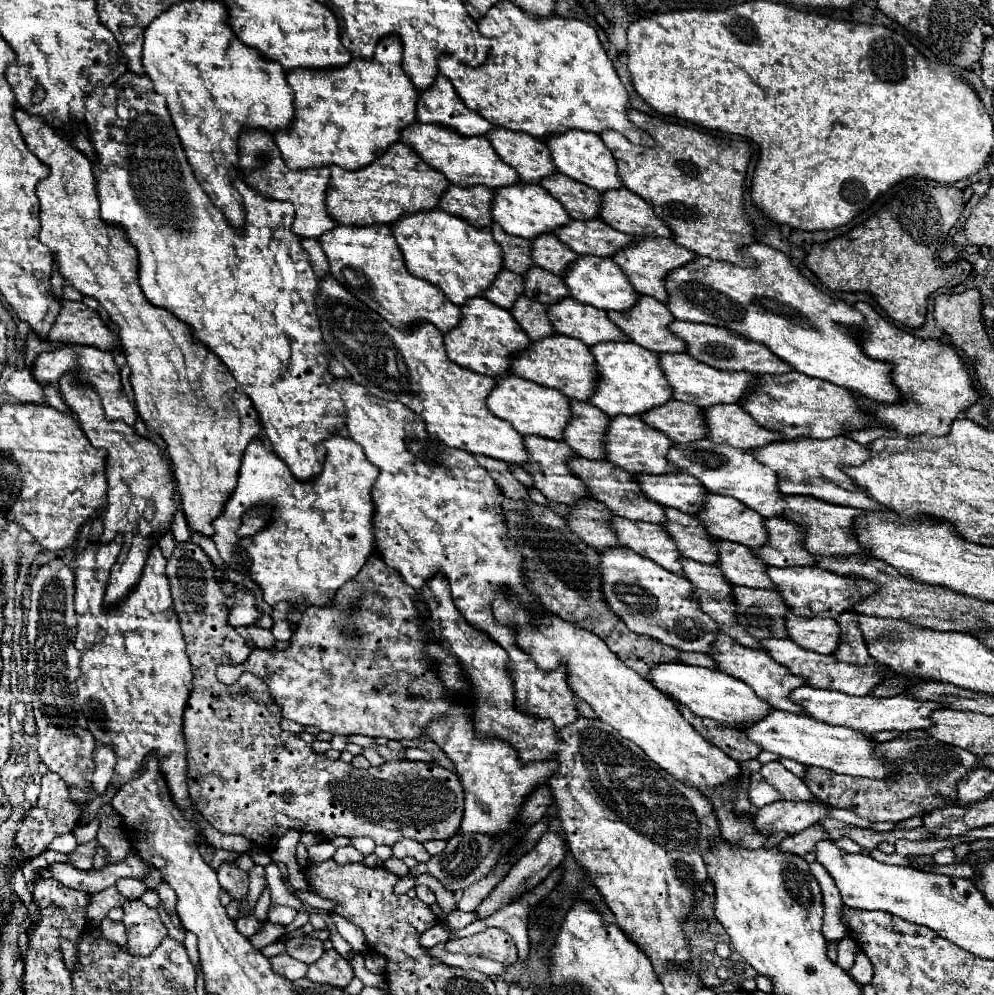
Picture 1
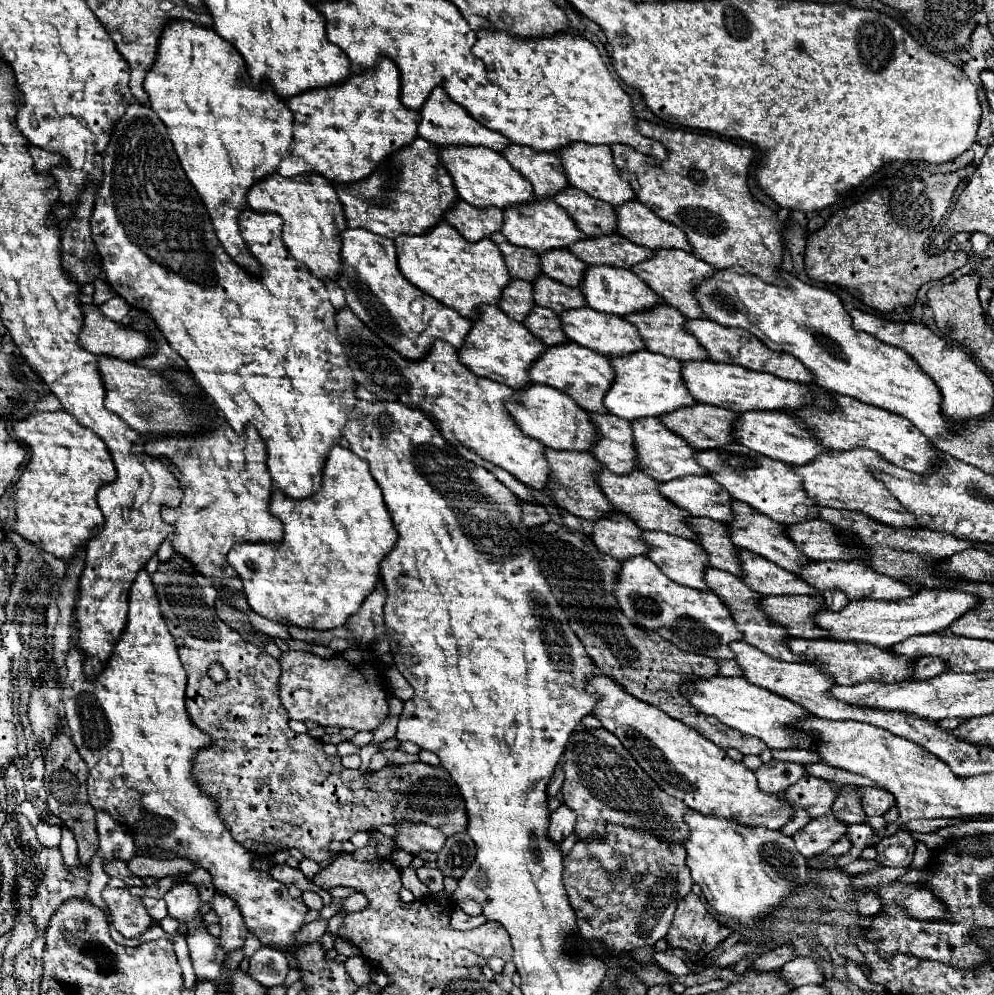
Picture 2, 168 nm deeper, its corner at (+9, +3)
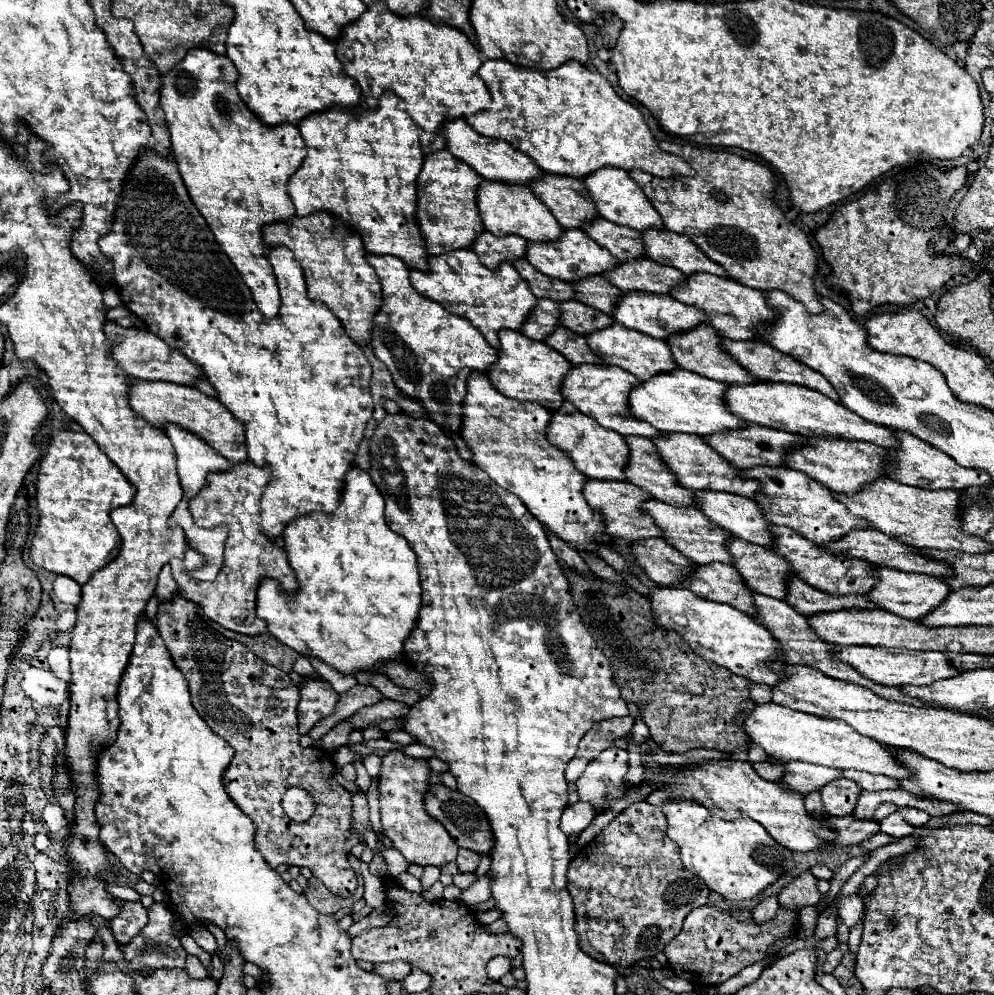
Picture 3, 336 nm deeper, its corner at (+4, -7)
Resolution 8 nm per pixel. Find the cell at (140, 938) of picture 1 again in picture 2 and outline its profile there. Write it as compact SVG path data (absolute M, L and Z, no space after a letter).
M113 889L111 895L105 891L105 901L111 909L111 923L115 929L127 937L139 937L151 927L151 917L147 917L147 909L143 909L143 903L139 897L133 897L127 893L127 889Z

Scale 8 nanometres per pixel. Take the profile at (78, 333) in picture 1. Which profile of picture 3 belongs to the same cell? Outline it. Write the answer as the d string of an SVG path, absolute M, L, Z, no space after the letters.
M106 321L104 327L108 335L108 345L112 347L112 357L120 363L120 369L126 371L134 379L148 379L148 381L172 381L172 383L184 383L194 387L200 379L204 379L202 369L198 363L186 359L186 355L176 349L166 345L158 335L144 331L144 329L124 329L116 325L114 321Z

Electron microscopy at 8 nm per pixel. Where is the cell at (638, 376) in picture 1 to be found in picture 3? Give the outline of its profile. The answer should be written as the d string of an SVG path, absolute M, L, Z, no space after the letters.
M676 369L666 375L656 375L650 381L642 383L640 387L634 387L634 391L630 393L630 409L636 415L636 419L650 423L664 433L690 433L706 437L720 431L748 427L748 421L730 413L724 401L726 389L728 389L726 383L702 377L692 371Z

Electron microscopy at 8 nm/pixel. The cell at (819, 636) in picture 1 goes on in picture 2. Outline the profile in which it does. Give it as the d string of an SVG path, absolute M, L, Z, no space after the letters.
M921 589L913 597L899 601L875 601L875 599L851 601L839 613L821 609L819 613L815 613L815 625L819 625L819 629L825 633L823 639L853 641L853 643L865 643L889 649L891 645L905 641L907 637L913 635L945 631L957 617L961 617L965 611L969 611L975 605L977 605L975 595L969 593L955 593L947 589Z

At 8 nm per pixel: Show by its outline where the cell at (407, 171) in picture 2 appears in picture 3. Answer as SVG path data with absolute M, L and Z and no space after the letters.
M442 149L426 155L418 177L418 225L428 245L430 255L442 255L456 249L470 249L476 237L484 231L484 223L476 205L480 175L450 151Z

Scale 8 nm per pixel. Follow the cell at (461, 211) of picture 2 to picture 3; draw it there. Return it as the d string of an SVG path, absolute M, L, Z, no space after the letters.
M484 231L474 241L472 249L488 269L498 269L504 261L512 263L514 259L526 257L526 245L528 243L524 239L520 239L518 235L496 237L496 235Z

